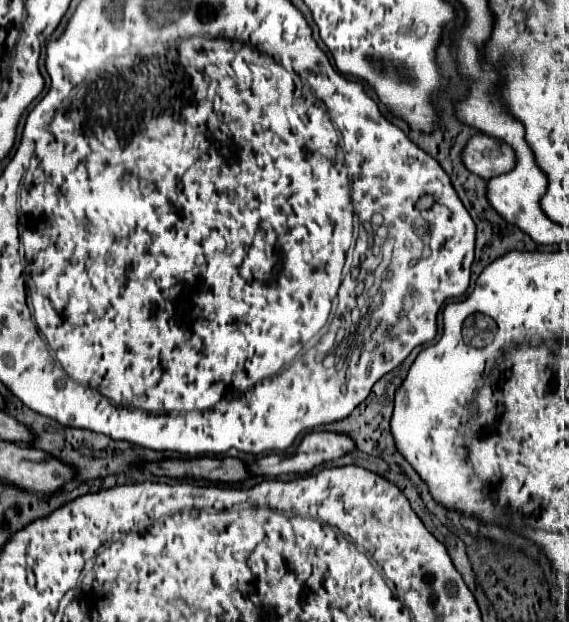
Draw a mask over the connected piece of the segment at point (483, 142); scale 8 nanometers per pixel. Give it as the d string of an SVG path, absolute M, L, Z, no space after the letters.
M479 134L467 142L463 150L463 162L471 172L489 180L513 170L517 158L515 150L507 142Z

